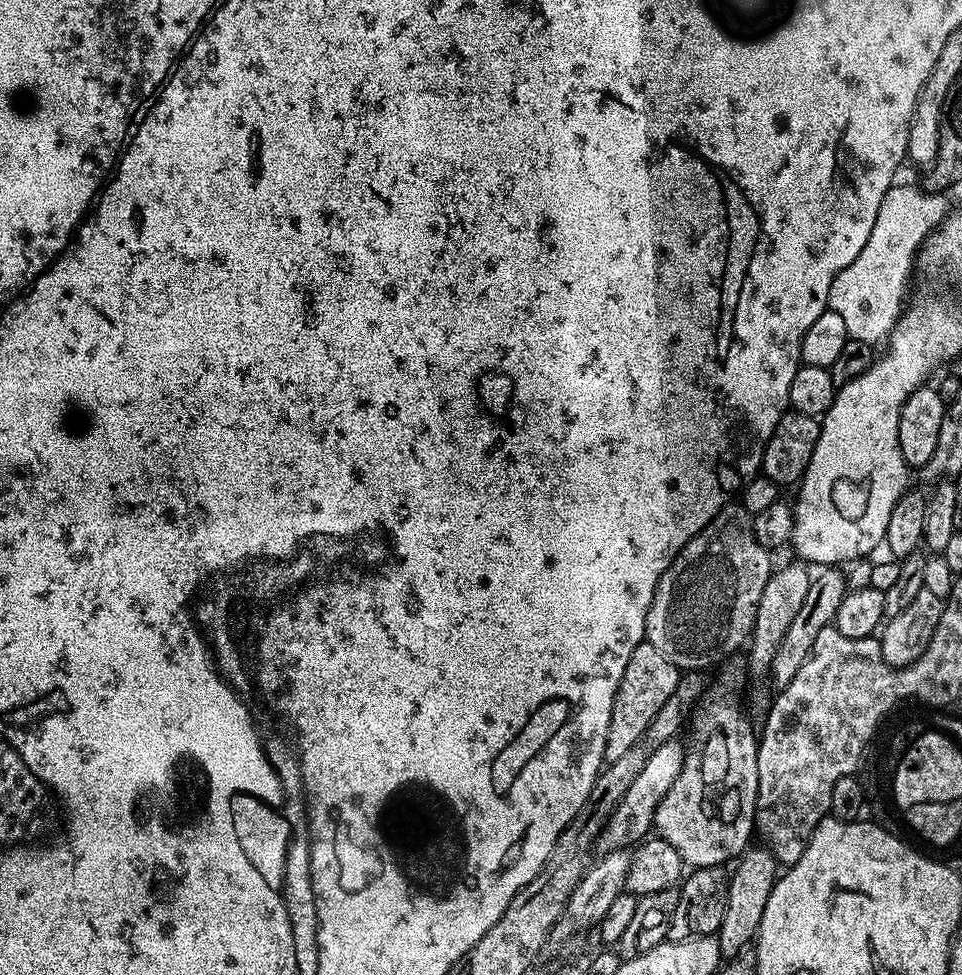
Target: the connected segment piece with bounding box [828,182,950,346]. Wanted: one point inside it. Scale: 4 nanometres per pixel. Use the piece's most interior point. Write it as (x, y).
(869, 296)

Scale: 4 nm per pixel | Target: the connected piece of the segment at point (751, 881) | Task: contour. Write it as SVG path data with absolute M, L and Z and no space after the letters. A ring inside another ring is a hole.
M763 846L745 848L736 866L736 869L731 869L728 878L726 914L722 914L722 926L718 933L720 955L724 958L737 956L743 948L755 941L756 931L760 929L762 922L762 913L766 911L766 902L770 902L770 894L778 879L778 865L774 854Z

